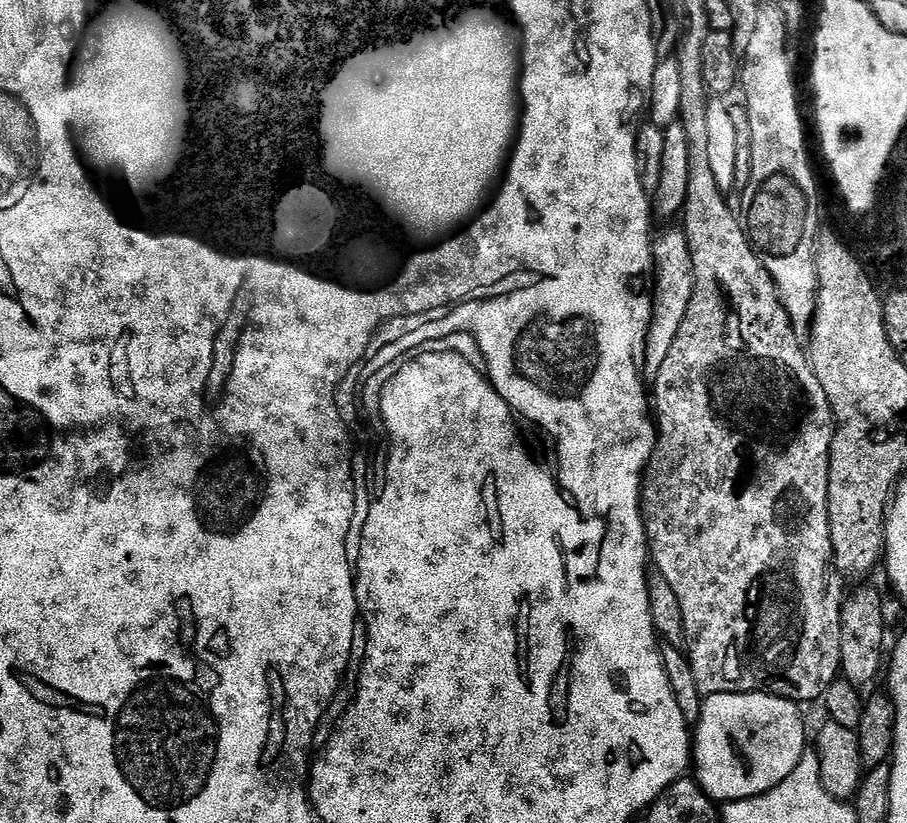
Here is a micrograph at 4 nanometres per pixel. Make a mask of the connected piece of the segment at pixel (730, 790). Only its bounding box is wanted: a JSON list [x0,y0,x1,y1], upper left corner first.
[694,692,806,802]

